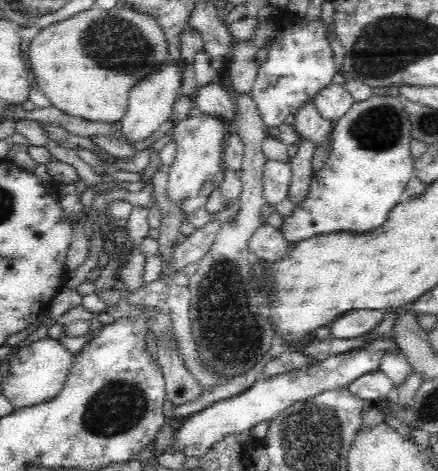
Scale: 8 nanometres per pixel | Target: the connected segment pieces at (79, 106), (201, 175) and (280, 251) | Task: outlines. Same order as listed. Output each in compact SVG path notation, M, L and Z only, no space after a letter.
M93 6L63 21L40 30L32 41L26 56L29 58L35 82L52 103L52 107L69 117L84 121L114 125L120 122L128 109L128 94L147 74L160 70L170 61L167 38L163 27L152 15L115 6L110 10Z
M198 114L180 121L172 133L176 142L176 154L173 162L166 169L168 182L165 196L175 206L180 205L188 196L197 196L200 188L216 174L224 170L223 142L233 126L228 125L208 114Z
M269 224L260 225L254 234L248 239L248 248L253 259L265 260L265 262L276 262L287 255L292 243L283 239L279 229Z

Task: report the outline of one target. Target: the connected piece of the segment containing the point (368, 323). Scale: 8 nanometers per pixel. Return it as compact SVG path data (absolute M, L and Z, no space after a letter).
M356 310L345 313L330 326L331 338L352 339L372 333L383 322L387 310Z

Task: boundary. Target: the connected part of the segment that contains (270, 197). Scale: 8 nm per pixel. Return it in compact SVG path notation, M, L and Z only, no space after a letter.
M266 159L263 172L263 197L267 210L288 199L291 183L291 163L288 161Z

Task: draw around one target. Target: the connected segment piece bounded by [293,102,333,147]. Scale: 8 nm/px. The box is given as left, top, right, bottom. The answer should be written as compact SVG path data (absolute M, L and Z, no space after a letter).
M313 102L302 103L298 111L294 114L295 121L293 127L302 139L310 140L316 147L327 139L333 125L328 119L324 119Z

